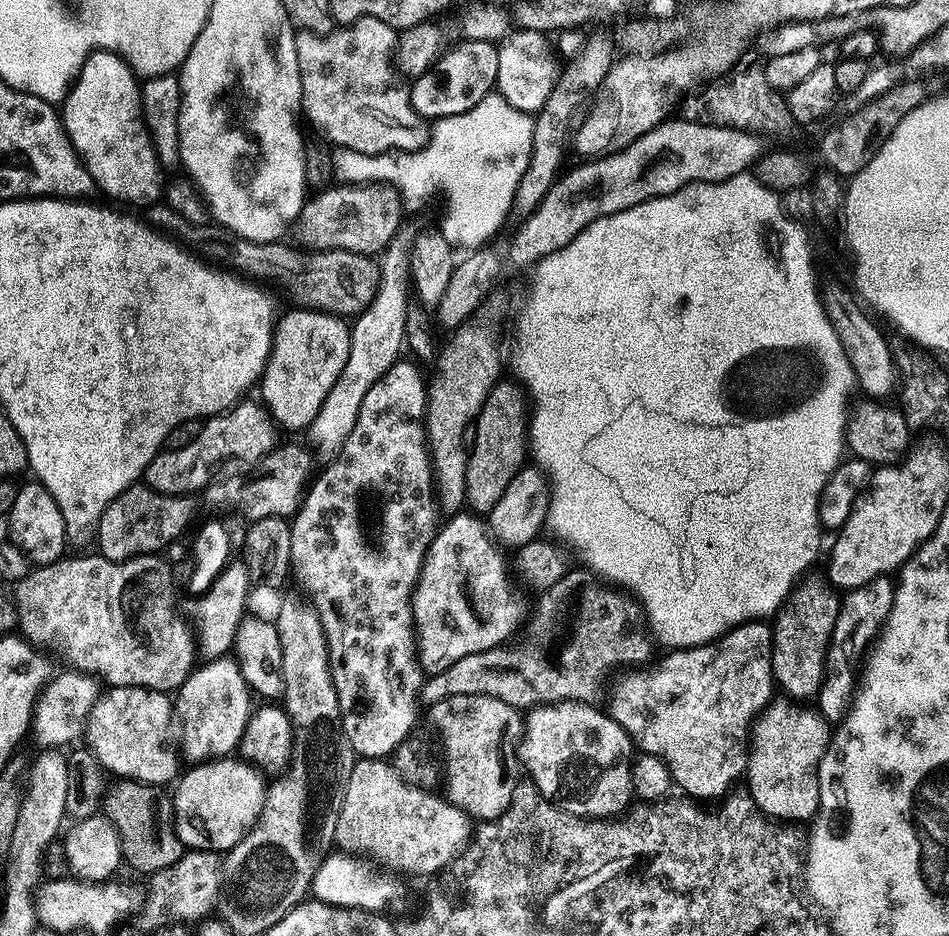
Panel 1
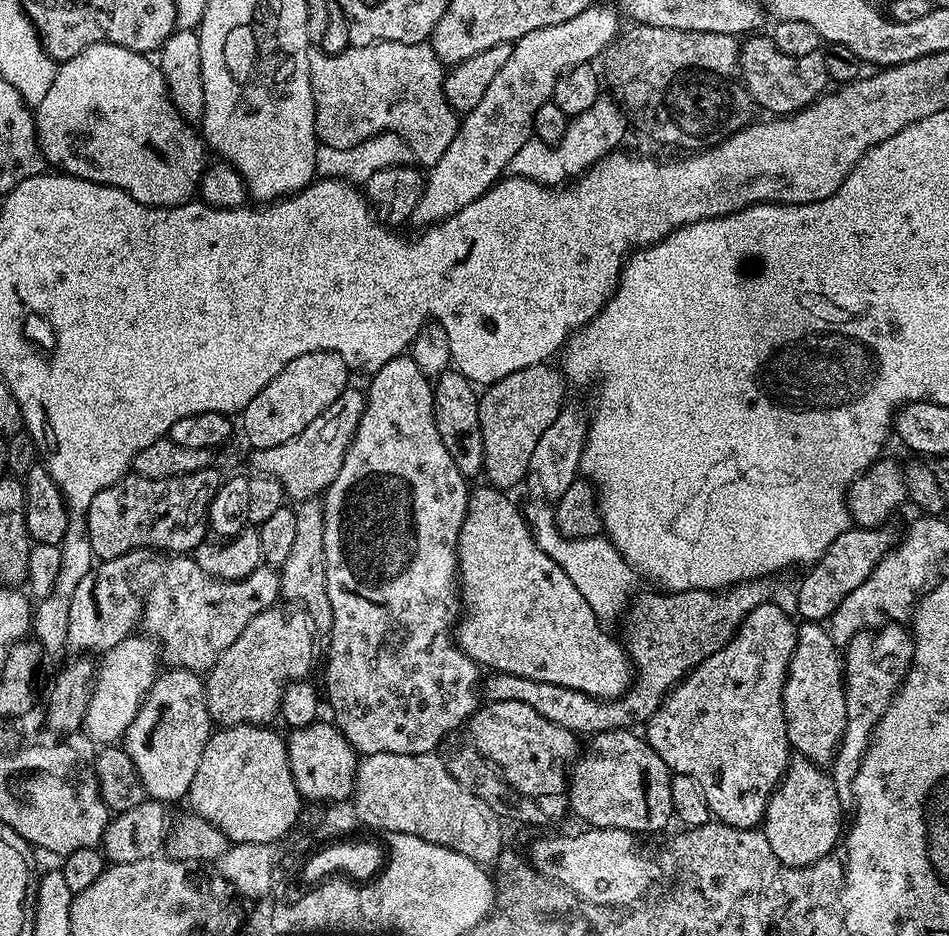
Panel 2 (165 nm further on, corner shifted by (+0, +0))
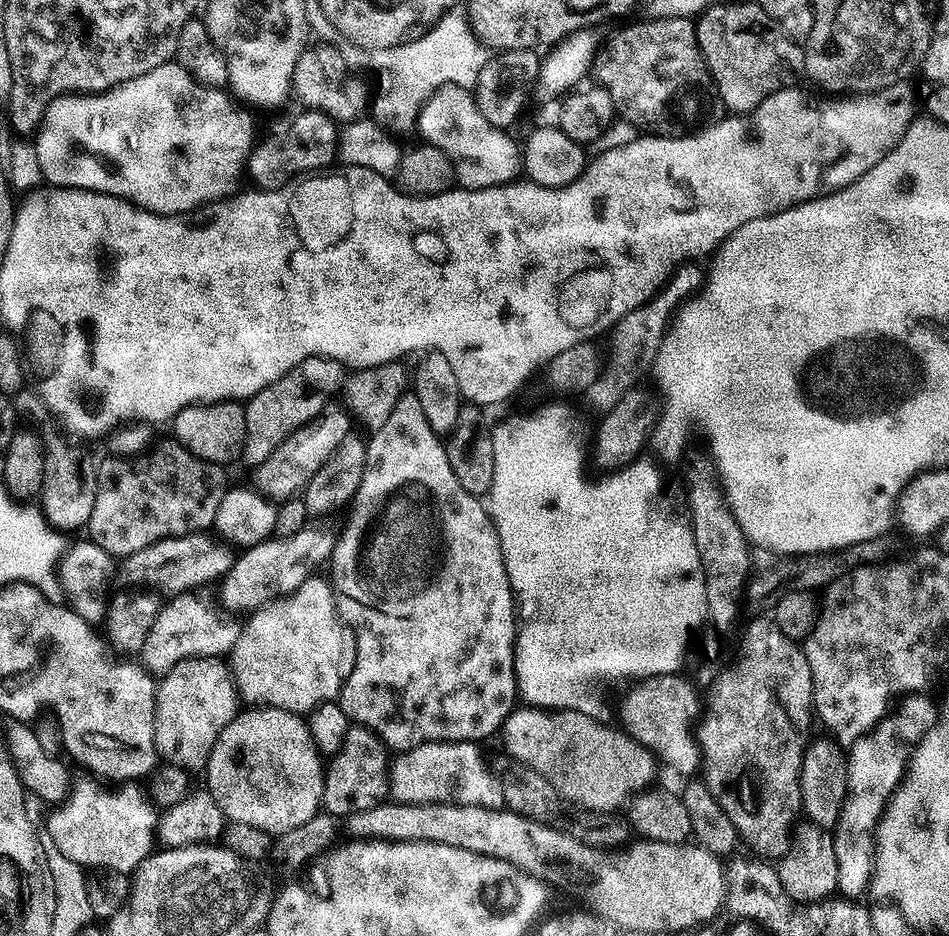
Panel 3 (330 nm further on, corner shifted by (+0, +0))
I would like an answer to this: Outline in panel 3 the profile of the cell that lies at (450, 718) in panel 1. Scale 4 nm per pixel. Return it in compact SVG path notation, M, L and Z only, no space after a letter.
M517 706L506 718L502 729L503 751L517 765L538 770L538 774L542 774L552 783L554 790L558 790L558 794L562 794L577 808L586 812L612 814L615 808L623 809L629 803L634 791L647 789L651 785L648 783L652 775L658 769L657 757L633 740L627 732L616 728L595 720L588 712Z

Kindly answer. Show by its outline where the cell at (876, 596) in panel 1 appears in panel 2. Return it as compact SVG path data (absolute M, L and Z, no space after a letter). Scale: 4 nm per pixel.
M888 622L879 630L860 632L853 640L848 641L842 656L846 730L840 739L836 758L830 765L830 775L836 783L841 801L851 801L852 783L858 774L858 766L869 749L877 724L888 712L892 697L899 692L900 685L908 675L913 658L914 643L905 625L900 622Z

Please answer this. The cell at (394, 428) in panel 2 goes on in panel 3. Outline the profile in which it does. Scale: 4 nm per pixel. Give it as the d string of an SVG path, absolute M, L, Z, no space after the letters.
M408 394L400 399L394 410L390 410L390 418L386 418L386 422L382 422L382 426L367 437L366 443L367 467L364 469L364 477L361 478L356 500L358 506L349 518L344 533L336 536L336 545L330 561L330 569L332 568L330 583L336 594L336 609L341 620L352 629L352 635L356 637L356 657L350 674L344 679L338 703L352 724L361 724L362 727L369 728L382 741L385 748L396 754L409 752L414 746L436 744L440 740L484 742L487 736L492 736L495 732L497 735L503 729L506 718L518 704L516 686L518 619L516 620L516 608L512 605L514 585L512 581L504 584L504 577L509 575L508 571L500 572L500 564L504 561L504 557L494 554L492 558L490 556L474 558L472 554L468 554L466 548L456 546L456 532L472 532L470 522L486 522L486 520L480 520L480 516L468 516L468 520L456 520L456 524L448 520L444 504L448 504L448 500L468 500L468 494L463 495L464 488L454 474L450 458L447 456L445 441L431 428L426 413L422 410L422 404L415 395Z

